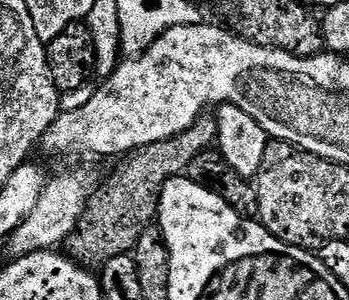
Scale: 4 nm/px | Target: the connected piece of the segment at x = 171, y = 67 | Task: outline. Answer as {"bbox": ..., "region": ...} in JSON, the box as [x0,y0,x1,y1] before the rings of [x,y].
{"bbox":[39,22,302,158],"region":[[[194,22],[187,24],[183,28],[168,28],[162,36],[157,37],[148,48],[139,56],[126,59],[126,64],[121,64],[110,71],[109,77],[96,89],[97,92],[90,98],[86,104],[81,104],[78,108],[73,108],[70,112],[62,111],[58,115],[57,120],[52,126],[45,131],[45,137],[41,139],[39,148],[40,151],[58,152],[59,155],[65,156],[68,152],[90,152],[93,156],[113,156],[112,158],[120,158],[128,153],[134,152],[137,148],[143,146],[151,146],[151,142],[163,142],[172,136],[183,134],[183,130],[187,130],[195,123],[199,117],[206,115],[206,111],[202,110],[201,104],[206,104],[209,110],[216,109],[217,106],[213,100],[218,100],[222,104],[233,103],[233,72],[237,72],[237,68],[245,68],[245,72],[261,72],[261,76],[273,76],[277,72],[287,73],[289,75],[296,75],[302,70],[302,66],[298,64],[300,55],[290,54],[288,51],[278,51],[276,47],[265,47],[263,45],[255,45],[251,41],[244,38],[238,38],[236,35],[228,36],[221,28],[212,28],[209,24],[200,24],[201,22]]]}

